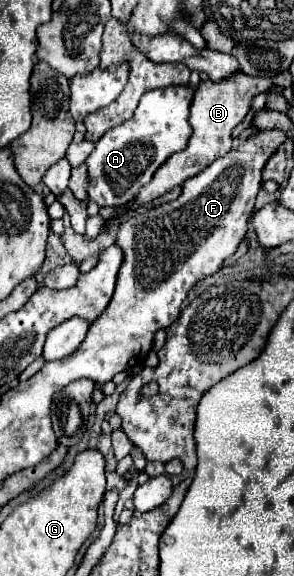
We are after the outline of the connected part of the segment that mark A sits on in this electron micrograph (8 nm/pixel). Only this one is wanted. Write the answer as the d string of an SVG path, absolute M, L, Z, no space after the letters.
M189 85L163 87L149 91L141 97L135 115L109 129L97 143L93 153L87 157L85 165L89 171L87 197L99 207L125 205L133 201L143 185L153 179L153 173L169 159L169 155L187 147L191 137L189 107L195 89Z

